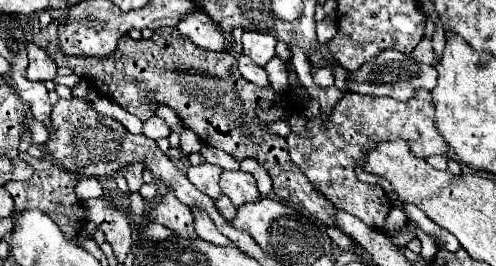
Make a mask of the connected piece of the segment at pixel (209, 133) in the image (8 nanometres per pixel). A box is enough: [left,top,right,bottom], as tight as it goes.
[31,16,339,228]

